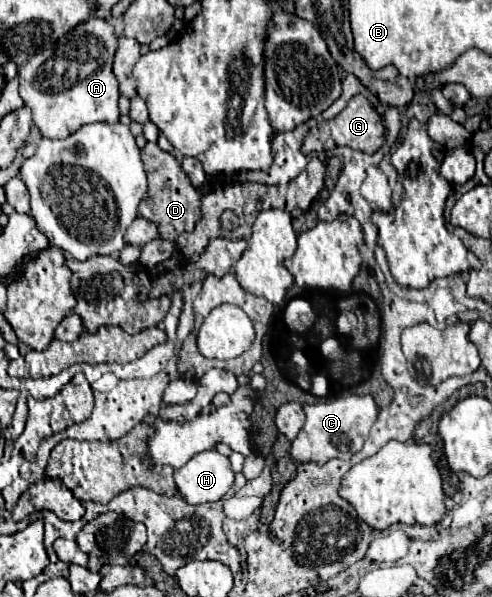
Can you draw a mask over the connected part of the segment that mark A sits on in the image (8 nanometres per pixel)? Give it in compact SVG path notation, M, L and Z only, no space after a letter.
M93 17L93 19L77 25L77 29L71 29L69 33L65 33L65 37L61 37L61 41L57 41L57 45L53 45L51 49L35 53L19 69L21 99L25 101L25 107L31 109L33 123L39 127L43 137L65 139L87 123L109 123L109 125L113 125L119 121L119 109L117 109L119 81L111 71L115 51L117 51L117 35L115 35L113 25L107 19Z

